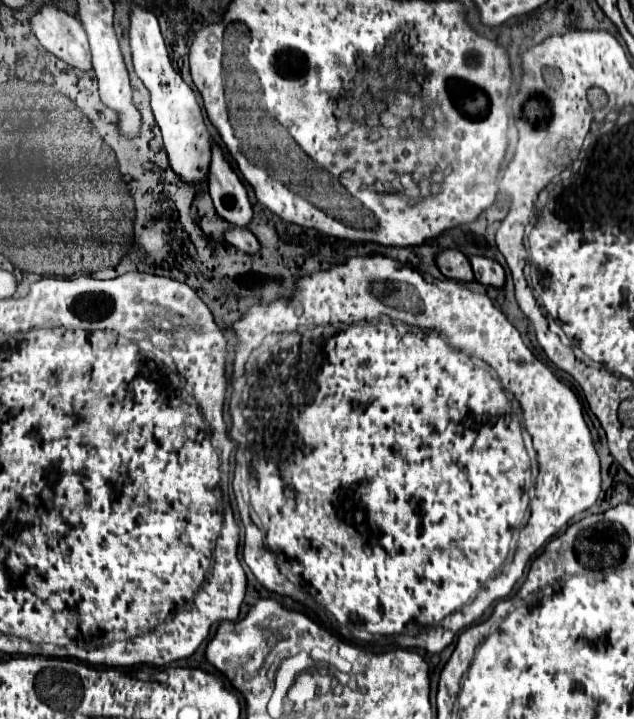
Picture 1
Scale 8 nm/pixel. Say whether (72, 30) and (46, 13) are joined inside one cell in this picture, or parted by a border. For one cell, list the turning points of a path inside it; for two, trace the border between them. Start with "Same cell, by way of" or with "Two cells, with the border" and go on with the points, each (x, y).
Same cell, by way of (73, 27)

